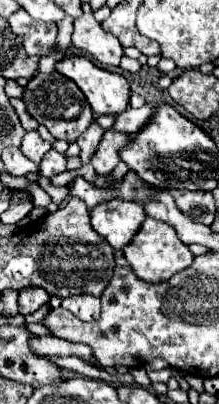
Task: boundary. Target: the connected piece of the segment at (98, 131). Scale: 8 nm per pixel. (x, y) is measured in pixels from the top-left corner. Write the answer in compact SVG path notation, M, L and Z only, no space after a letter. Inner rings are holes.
M92 122L88 126L88 130L84 134L80 134L80 138L76 140L76 144L80 146L80 160L82 160L82 164L90 164L92 156L96 154L96 148L98 148L98 144L102 140L102 134L104 134L104 130L96 122Z

